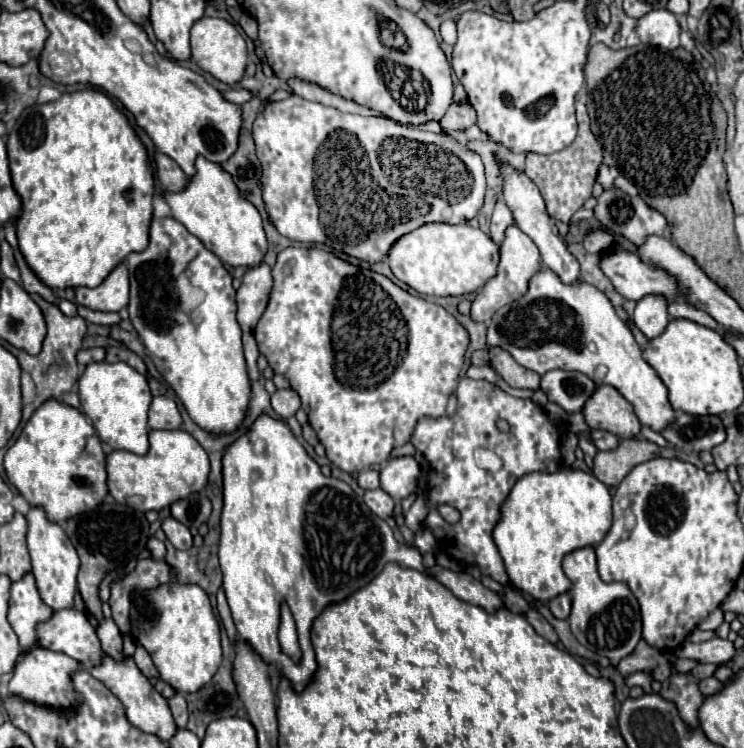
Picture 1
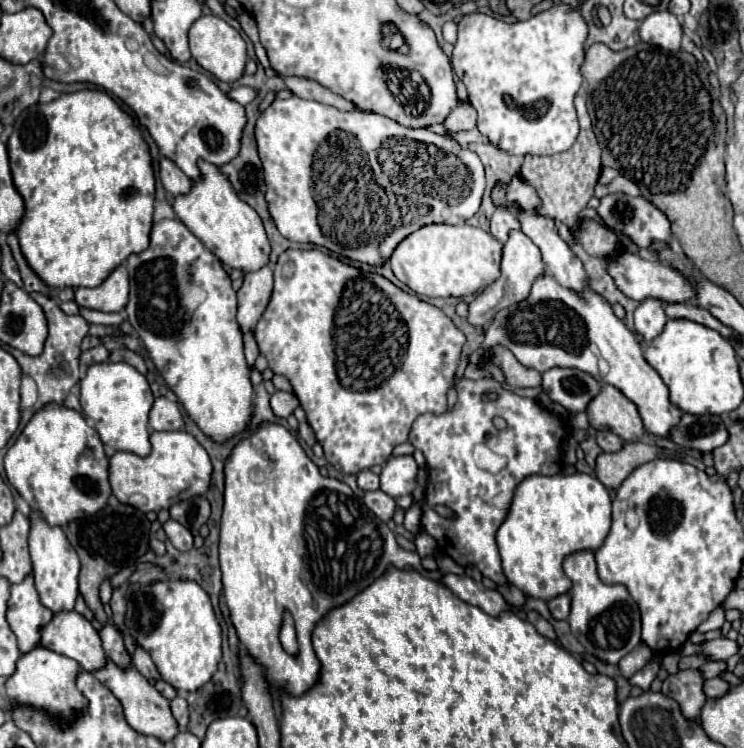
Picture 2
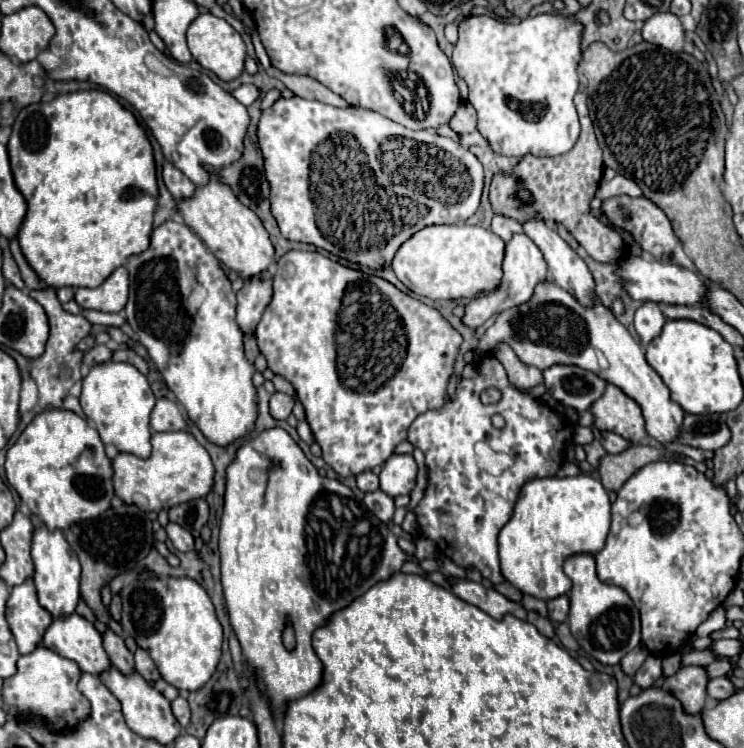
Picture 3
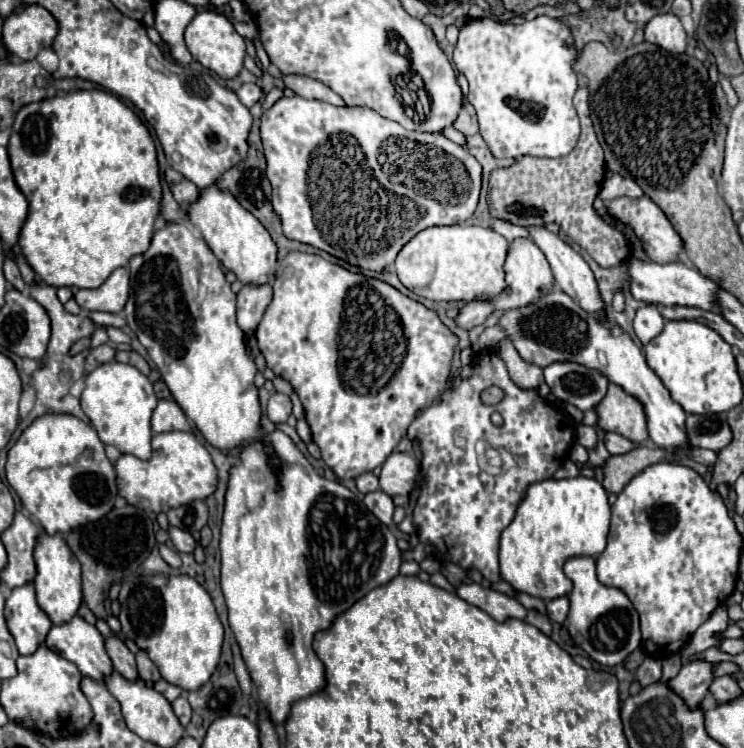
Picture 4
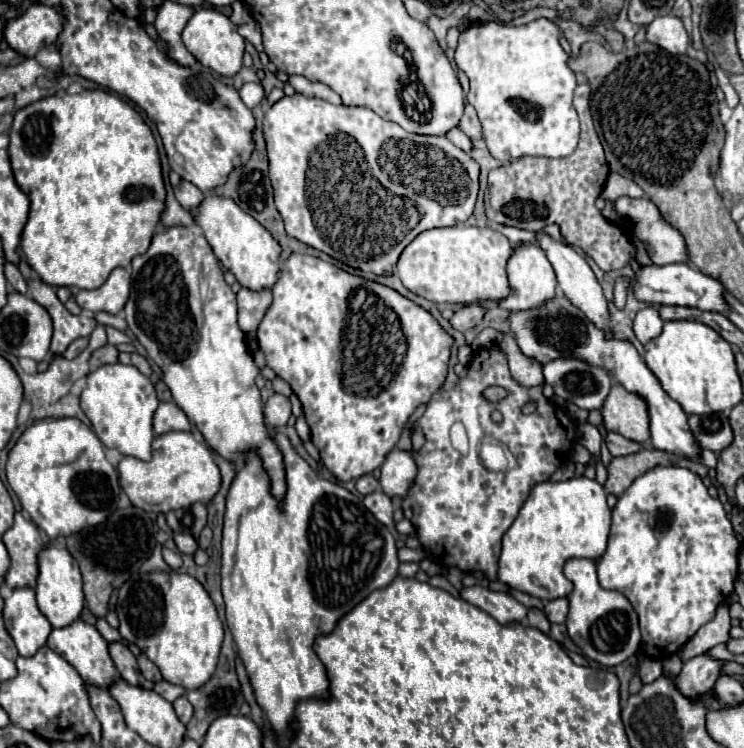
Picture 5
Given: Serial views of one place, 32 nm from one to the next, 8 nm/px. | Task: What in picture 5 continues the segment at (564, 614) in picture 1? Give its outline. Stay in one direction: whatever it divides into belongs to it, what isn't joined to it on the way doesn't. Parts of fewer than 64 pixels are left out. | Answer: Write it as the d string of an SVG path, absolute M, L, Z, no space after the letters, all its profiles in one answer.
M556 598L556 600L550 600L550 602L546 602L544 610L546 610L546 616L548 616L550 622L564 624L566 614L568 614L568 598Z

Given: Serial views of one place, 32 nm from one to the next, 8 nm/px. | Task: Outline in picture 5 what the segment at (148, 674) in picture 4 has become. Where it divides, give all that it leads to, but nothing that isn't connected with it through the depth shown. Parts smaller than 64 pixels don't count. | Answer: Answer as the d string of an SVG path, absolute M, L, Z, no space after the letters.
M144 654L138 656L138 668L140 668L140 674L150 680L150 682L160 682L162 676L160 676L160 670L156 668L156 664L152 664Z

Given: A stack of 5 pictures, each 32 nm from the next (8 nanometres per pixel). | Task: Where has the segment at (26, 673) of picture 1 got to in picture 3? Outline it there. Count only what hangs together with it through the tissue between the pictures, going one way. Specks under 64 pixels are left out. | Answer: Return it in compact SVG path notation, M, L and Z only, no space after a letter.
M38 646L34 652L20 656L16 674L4 680L4 702L8 706L8 714L40 716L56 732L72 730L90 712L88 700L76 686L78 678L80 678L80 668L74 660L62 658L56 652Z

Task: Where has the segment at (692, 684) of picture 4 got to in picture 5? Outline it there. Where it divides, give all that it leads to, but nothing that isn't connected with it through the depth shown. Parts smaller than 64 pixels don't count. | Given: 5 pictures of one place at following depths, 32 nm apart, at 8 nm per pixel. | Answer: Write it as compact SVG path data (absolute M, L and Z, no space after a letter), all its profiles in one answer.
M706 654L696 656L682 666L674 684L686 698L696 700L712 690L716 678L720 676L722 664L722 660L710 660Z

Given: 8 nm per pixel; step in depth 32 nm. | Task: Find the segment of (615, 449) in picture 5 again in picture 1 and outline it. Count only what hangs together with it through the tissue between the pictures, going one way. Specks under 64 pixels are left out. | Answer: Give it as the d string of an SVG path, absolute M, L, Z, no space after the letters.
M592 430L590 436L592 436L592 442L598 450L612 450L618 446L618 438L606 430Z

